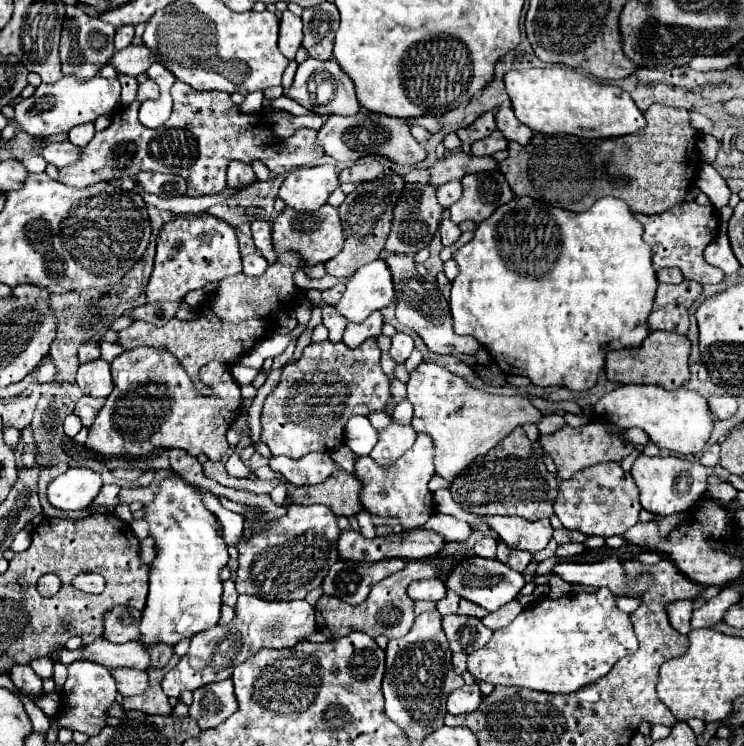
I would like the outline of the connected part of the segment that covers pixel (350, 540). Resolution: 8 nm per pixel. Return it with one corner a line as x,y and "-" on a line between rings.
343,529
339,535
339,543
337,543
337,551
339,557
345,561
355,561
355,563
377,563
383,559
425,559
425,557
433,557
435,553
439,553
439,549
443,547
443,537
433,533
433,531
425,531
425,529
413,529
409,533
399,533
399,535
387,535
387,537
373,537
367,539
363,537
359,531
355,529

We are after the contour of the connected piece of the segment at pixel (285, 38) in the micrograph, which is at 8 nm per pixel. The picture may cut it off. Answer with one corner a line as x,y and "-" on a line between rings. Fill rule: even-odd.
285,11
281,17
281,29
279,29
279,51
287,59
295,59
295,53
303,41
301,31
301,19
293,15
291,11

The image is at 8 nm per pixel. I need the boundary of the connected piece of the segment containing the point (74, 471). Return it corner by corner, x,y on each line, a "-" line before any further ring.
69,467
47,485
47,501
63,511
79,511
91,505
101,485
101,477
91,469

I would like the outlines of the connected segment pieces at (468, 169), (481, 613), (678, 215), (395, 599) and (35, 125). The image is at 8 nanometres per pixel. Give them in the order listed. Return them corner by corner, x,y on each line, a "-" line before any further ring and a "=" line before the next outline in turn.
449,153
443,159
437,159
427,171
431,173
431,183
435,187
453,181
463,179
467,173
479,173
479,171
491,171
497,169
497,163
491,157
475,157
471,153
=
461,599
457,613
461,613
461,615
473,615
473,617
479,617
479,619
487,615
487,611
481,609
481,605
475,605
473,601
467,601
467,599
=
691,201
653,217
635,217
643,225
645,243
651,245
654,267
679,267
685,279
693,279
699,283
719,283
723,279
725,273
703,259
703,249
717,235
719,227
719,213
715,207
701,207
695,201
=
409,561
407,567
403,571
397,571
393,575
389,575
387,579
379,581
369,597
361,603
361,605
349,605
337,597
329,597
323,595
317,605
315,605
315,619
317,619
317,631
321,631
327,639
341,639
353,631
361,631
367,633
369,637
377,637
377,635
385,635
389,639
393,637
403,637
411,625
413,625
413,601
407,601
407,585
413,579
433,579
439,577
441,565
437,563
429,563
429,561
=
65,75
57,83
51,85
39,85
39,95
31,95
17,103
15,109
15,123
29,133
31,137
47,137
61,131
69,131
71,127
79,123
95,121
103,113
113,113
119,101
121,85
117,79
103,79
103,77
91,77
79,81
73,75

